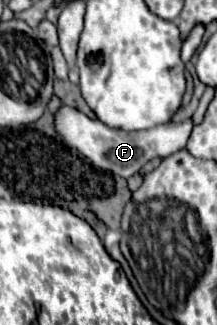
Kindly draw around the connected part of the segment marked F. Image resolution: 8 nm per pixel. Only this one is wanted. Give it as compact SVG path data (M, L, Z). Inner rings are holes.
M61 104L59 110L53 114L53 126L59 132L59 136L63 138L63 142L67 146L75 148L85 158L89 158L95 168L105 170L105 172L113 172L113 174L123 176L123 178L129 178L135 172L139 172L139 168L145 162L149 162L151 158L157 158L157 156L167 158L173 152L185 148L185 144L189 140L189 132L191 132L189 120L179 122L179 124L161 124L161 126L155 126L149 130L137 130L137 132L113 130L113 128L105 126L103 122L89 118L81 110L71 108L67 104Z

